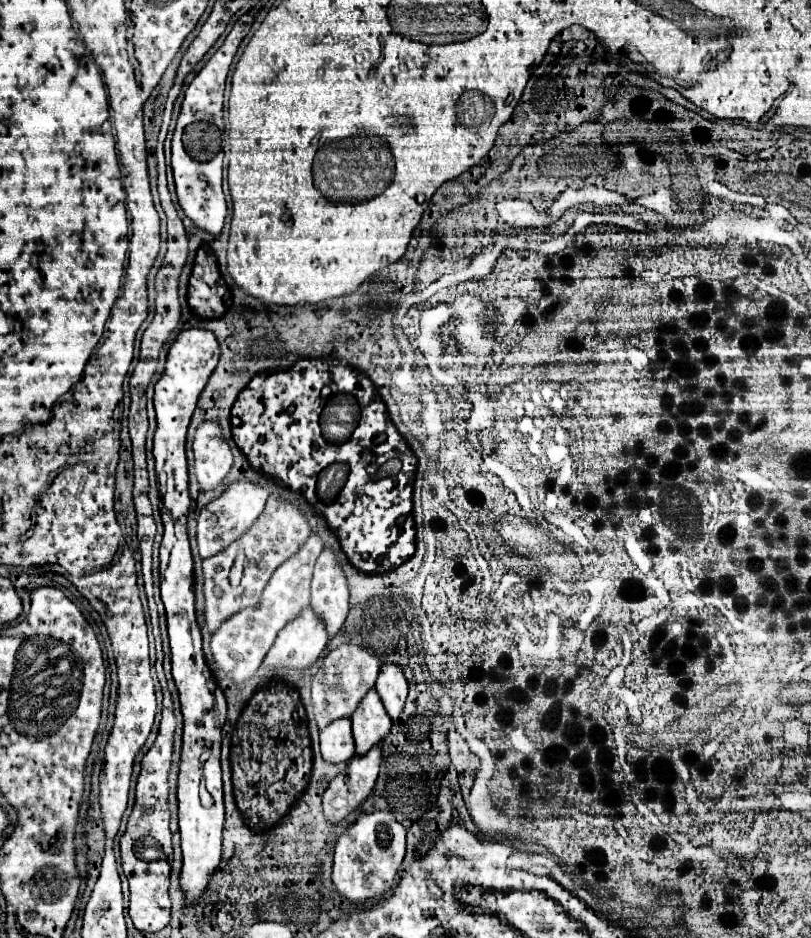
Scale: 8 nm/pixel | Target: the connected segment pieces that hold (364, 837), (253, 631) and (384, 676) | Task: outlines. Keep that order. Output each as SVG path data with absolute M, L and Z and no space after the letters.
M372 811L360 815L346 831L338 837L334 849L332 881L336 889L352 903L364 903L368 899L380 899L396 883L398 869L404 859L406 829L390 811Z
M310 535L308 541L300 547L296 555L286 559L270 577L268 585L262 591L260 603L256 607L246 607L244 611L238 611L232 615L232 619L226 619L216 633L212 635L212 653L216 667L228 673L228 677L236 683L242 685L246 679L250 679L260 663L264 661L264 655L274 643L274 637L278 635L280 627L284 627L290 619L296 617L296 613L306 605L306 599L310 599L310 579L312 579L312 567L322 553L324 543L320 541L318 535Z
M384 663L380 667L380 675L378 675L374 687L376 687L388 715L392 717L392 721L398 721L398 717L404 709L406 693L408 693L408 683L406 683L406 677L404 677L404 671L400 669L400 665Z

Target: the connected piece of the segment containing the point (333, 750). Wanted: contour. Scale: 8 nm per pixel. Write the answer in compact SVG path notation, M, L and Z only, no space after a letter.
M350 717L336 719L320 731L320 751L330 763L348 763L354 755Z

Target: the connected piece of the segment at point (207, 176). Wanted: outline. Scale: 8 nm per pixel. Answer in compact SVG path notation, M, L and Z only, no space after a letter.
M244 15L236 21L234 29L228 33L224 45L210 57L204 69L194 77L188 85L182 111L176 123L176 131L172 137L172 171L176 181L176 193L180 207L184 213L204 231L218 235L224 227L226 219L226 199L222 193L222 131L216 123L222 121L222 99L224 99L224 83L236 55L240 41L246 37L248 27L252 25L250 15Z

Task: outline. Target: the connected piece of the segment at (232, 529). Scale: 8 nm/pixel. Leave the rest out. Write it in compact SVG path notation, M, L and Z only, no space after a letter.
M234 481L230 483L220 497L216 497L214 501L210 501L198 517L198 549L200 549L200 557L212 557L216 553L220 553L222 549L226 549L232 541L236 541L238 537L244 535L244 531L248 531L248 527L258 519L258 515L262 513L266 499L268 499L270 491L264 485L252 483L252 481Z

